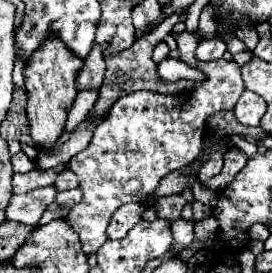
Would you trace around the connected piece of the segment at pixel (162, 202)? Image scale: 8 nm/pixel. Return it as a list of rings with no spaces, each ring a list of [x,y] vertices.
[[[179,193],[179,195],[169,195],[169,197],[161,197],[157,203],[155,203],[155,213],[159,219],[165,219],[167,223],[173,223],[181,217],[181,207],[185,205],[185,197]]]

